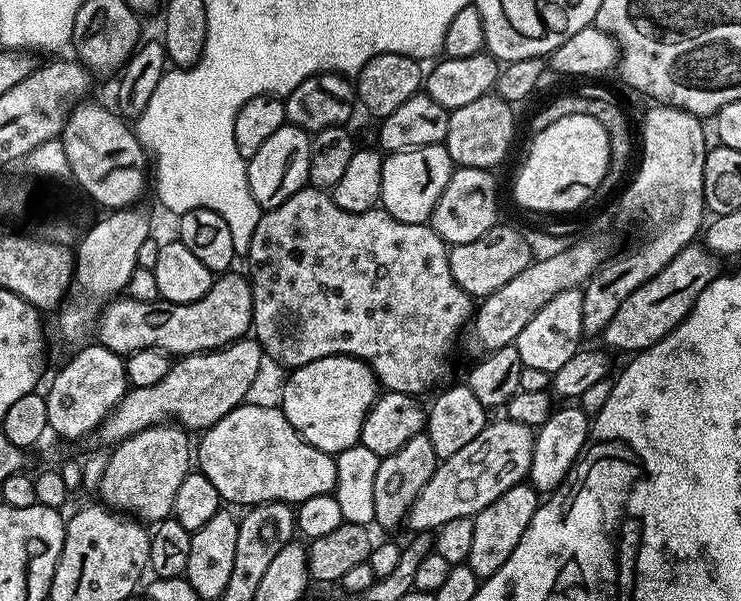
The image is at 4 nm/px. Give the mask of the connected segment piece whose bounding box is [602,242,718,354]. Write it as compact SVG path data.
M693 242L679 252L662 271L654 274L610 318L610 326L602 334L603 347L608 350L617 348L620 352L635 354L654 346L666 334L670 334L692 312L696 301L700 299L702 290L710 286L710 282L718 275L717 257L713 256L707 248Z

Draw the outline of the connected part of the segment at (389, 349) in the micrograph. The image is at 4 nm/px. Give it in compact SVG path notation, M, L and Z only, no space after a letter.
M305 186L299 188L282 206L269 208L261 215L258 227L254 229L254 238L250 238L250 250L246 257L248 269L246 275L252 281L252 326L251 335L260 344L265 357L269 361L277 360L284 370L301 368L310 362L318 362L318 358L327 356L356 356L364 360L372 368L377 381L387 391L401 392L407 396L419 397L420 392L432 388L436 384L436 356L444 356L452 339L460 332L460 327L467 325L474 315L474 300L454 282L454 274L450 274L448 261L449 245L428 224L407 224L398 222L389 212L373 210L370 212L351 212L342 210L332 200L327 191Z

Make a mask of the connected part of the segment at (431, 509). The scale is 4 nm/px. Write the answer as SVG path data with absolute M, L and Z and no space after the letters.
M507 418L493 419L484 427L482 434L478 434L478 438L474 438L474 442L462 446L462 450L458 450L458 454L450 454L450 458L437 463L430 482L426 482L426 486L422 486L414 506L408 512L407 527L412 527L413 533L428 534L441 528L446 522L451 522L453 518L466 518L467 516L475 518L482 510L486 510L486 506L490 506L490 502L502 498L502 494L506 494L506 490L528 480L535 441L533 429L528 428L522 422L514 422Z

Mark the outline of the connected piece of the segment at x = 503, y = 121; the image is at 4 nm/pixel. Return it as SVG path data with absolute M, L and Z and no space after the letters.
M495 94L474 98L474 102L469 102L466 106L451 109L444 144L453 165L492 170L495 169L495 164L502 163L512 144L512 135L516 132L516 120L512 117L512 112L513 105Z

